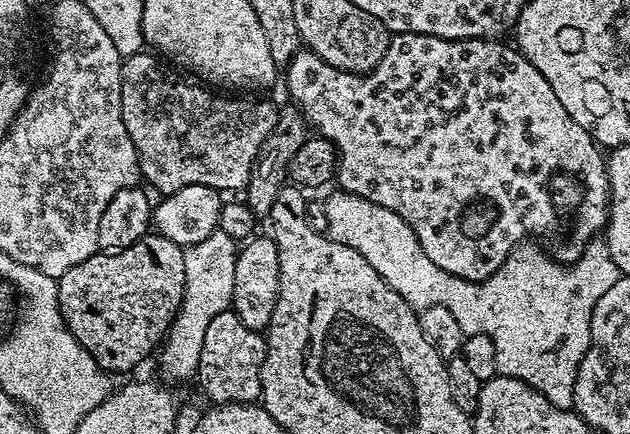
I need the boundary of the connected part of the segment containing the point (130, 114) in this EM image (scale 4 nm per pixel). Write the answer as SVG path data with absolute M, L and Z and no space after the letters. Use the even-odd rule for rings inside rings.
M151 52L128 54L123 58L123 67L121 67L121 100L119 101L119 107L123 113L125 124L129 128L129 136L133 140L133 148L139 157L139 173L142 181L146 183L152 191L154 191L153 189L160 190L158 193L163 196L172 194L181 188L192 186L193 184L208 186L220 192L226 192L226 190L246 191L247 185L249 184L249 172L257 160L257 152L261 152L261 144L265 144L265 136L269 136L269 132L273 132L273 124L277 124L280 107L278 105L274 106L269 99L263 98L267 96L227 96L231 98L222 98L222 96L219 95L222 93L216 92L214 89L208 88L198 81L195 81L196 83L186 82L185 79L178 78L173 71L166 70L158 60L160 61L160 59Z

